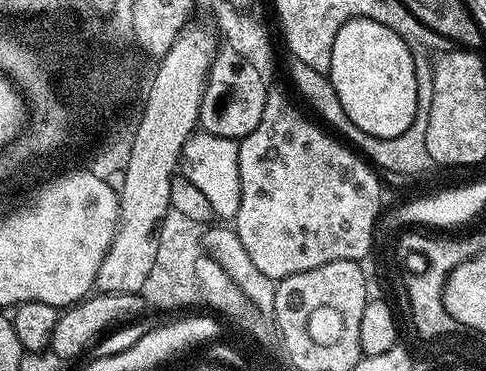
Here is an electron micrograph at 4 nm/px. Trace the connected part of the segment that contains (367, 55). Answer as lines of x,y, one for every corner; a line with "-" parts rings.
378,21
367,23
347,23
337,31
333,40
332,63
329,78
337,93
337,101
341,101
341,109
365,133
378,139
401,137
401,133
412,130
416,126
415,114
420,114
421,100
418,97
418,79
415,76
414,59
405,41
397,32

